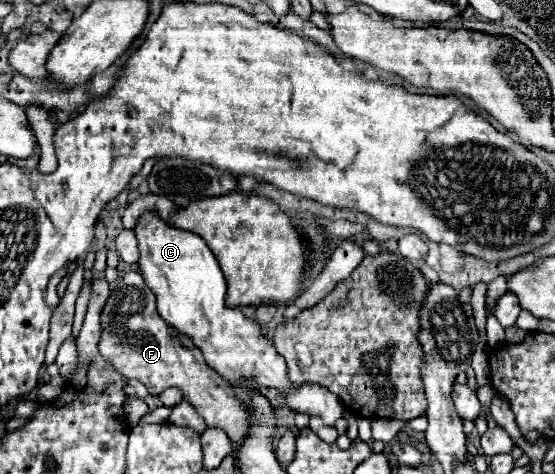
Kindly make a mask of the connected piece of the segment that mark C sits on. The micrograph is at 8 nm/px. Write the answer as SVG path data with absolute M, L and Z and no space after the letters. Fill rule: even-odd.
M146 212L138 220L134 232L140 248L140 274L156 296L158 314L178 334L192 338L192 344L204 354L206 364L216 370L222 380L244 388L278 388L286 396L290 410L320 416L326 424L334 424L342 418L344 406L328 388L318 388L318 384L288 388L286 362L278 356L272 340L266 338L260 324L248 318L242 310L228 310L224 306L224 274L198 234L170 226L154 212Z

